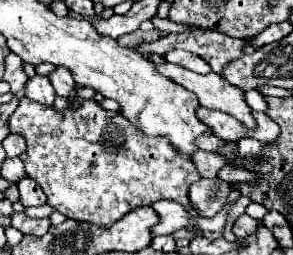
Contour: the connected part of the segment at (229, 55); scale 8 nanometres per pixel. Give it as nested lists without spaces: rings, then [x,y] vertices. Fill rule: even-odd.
[[[189,30],[189,32],[181,32],[181,34],[167,34],[167,36],[161,36],[159,40],[155,42],[149,42],[149,44],[143,44],[139,48],[141,54],[145,52],[157,52],[157,54],[165,54],[167,50],[173,50],[173,48],[183,48],[183,50],[189,50],[197,56],[201,56],[211,68],[213,72],[221,74],[225,70],[225,64],[237,60],[241,54],[245,54],[243,50],[247,48],[247,40],[241,40],[241,38],[231,38],[231,36],[225,36],[217,30]]]

